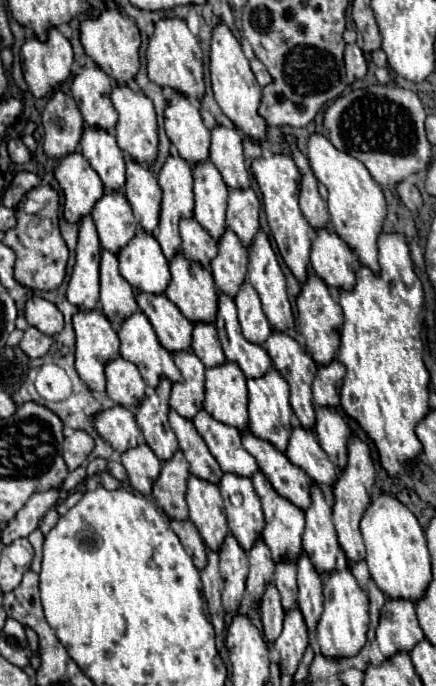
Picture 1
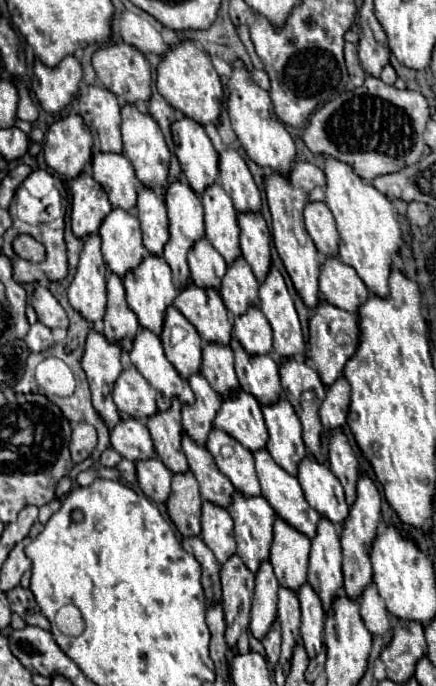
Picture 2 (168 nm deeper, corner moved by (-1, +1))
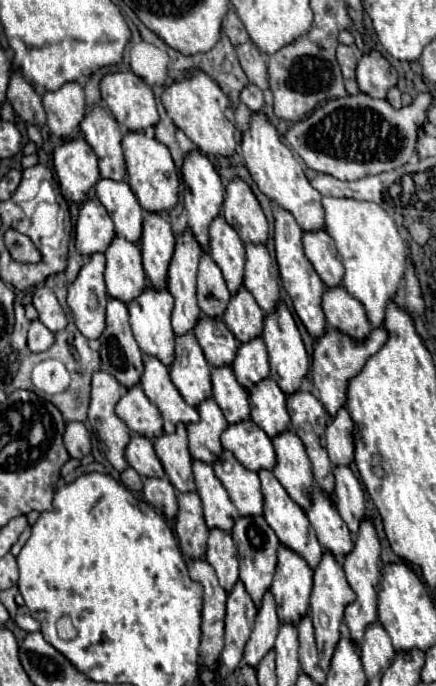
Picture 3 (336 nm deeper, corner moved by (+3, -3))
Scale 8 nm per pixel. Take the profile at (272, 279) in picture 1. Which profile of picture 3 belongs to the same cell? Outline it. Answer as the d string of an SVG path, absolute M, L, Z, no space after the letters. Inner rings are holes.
M279 303L277 311L265 317L265 329L263 329L263 341L269 351L269 363L271 363L271 379L283 387L285 395L291 395L291 391L301 389L301 381L305 379L309 371L309 355L305 351L305 345L301 341L299 329L293 321L293 315L285 307L285 303Z

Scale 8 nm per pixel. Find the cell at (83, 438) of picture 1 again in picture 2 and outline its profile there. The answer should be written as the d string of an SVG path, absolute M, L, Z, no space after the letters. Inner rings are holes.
M79 423L79 425L73 429L71 443L69 443L69 451L71 451L73 463L85 461L85 459L91 455L91 451L95 449L95 445L97 445L95 427L91 427L91 425L87 425L87 423Z

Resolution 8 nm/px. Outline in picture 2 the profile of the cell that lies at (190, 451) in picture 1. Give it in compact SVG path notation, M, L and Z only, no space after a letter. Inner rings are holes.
M183 433L181 443L183 443L185 457L189 461L189 469L199 481L201 497L221 507L227 507L231 503L231 495L235 487L231 487L231 481L215 467L213 455L203 445L195 443L187 433Z

